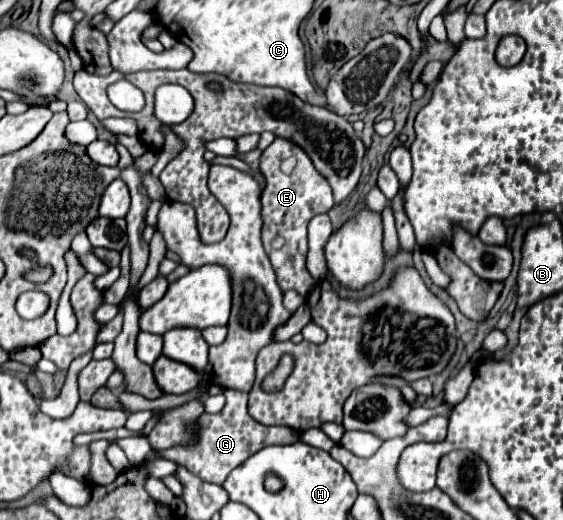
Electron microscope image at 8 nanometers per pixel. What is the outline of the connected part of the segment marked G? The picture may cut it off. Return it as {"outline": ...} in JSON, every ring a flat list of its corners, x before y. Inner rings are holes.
{"outline":[[225,389,225,407,215,413,203,413,195,421,195,429,189,433,191,441,189,445,177,445,167,451,159,451,161,457,167,457,171,461,181,461,191,473,195,473,199,479,205,479,210,483,222,485,227,479,227,475,239,467,245,459,249,459,253,453,267,445,287,445,299,439,299,433,295,433,289,427,265,427,257,423,249,413,247,413,247,393,235,391,235,389]]}

